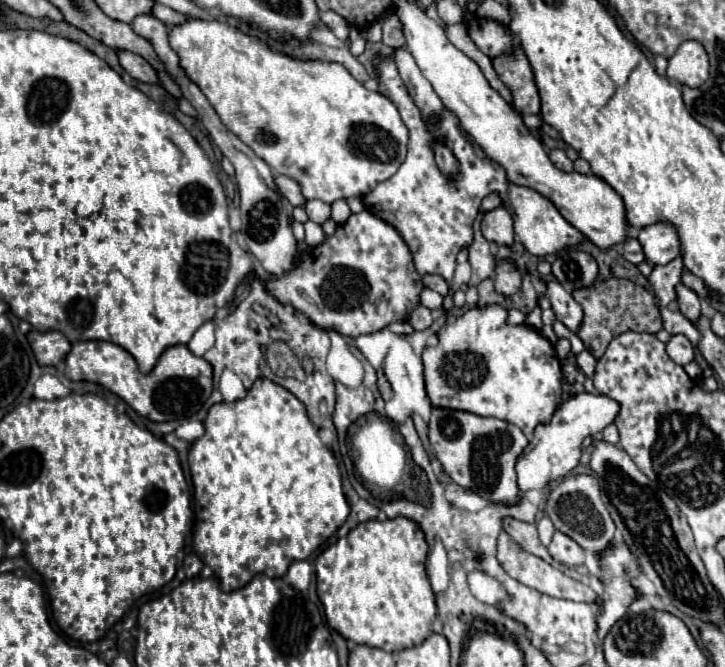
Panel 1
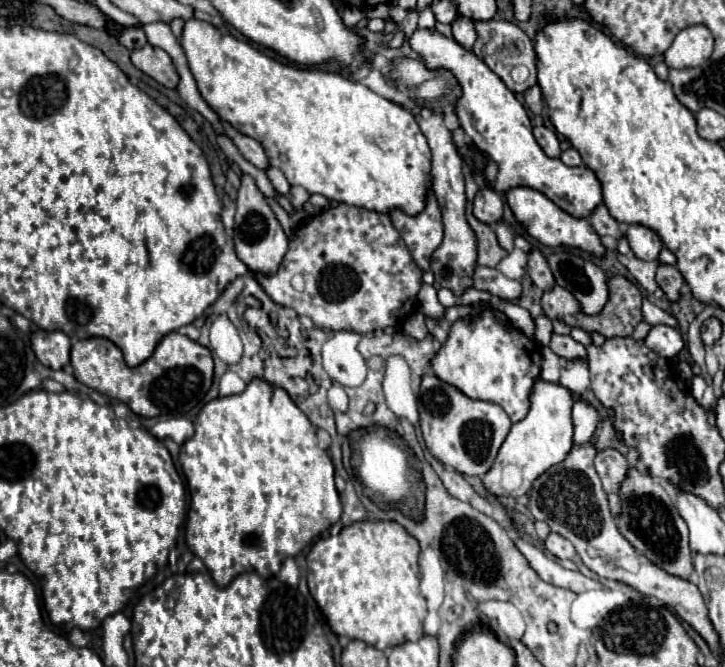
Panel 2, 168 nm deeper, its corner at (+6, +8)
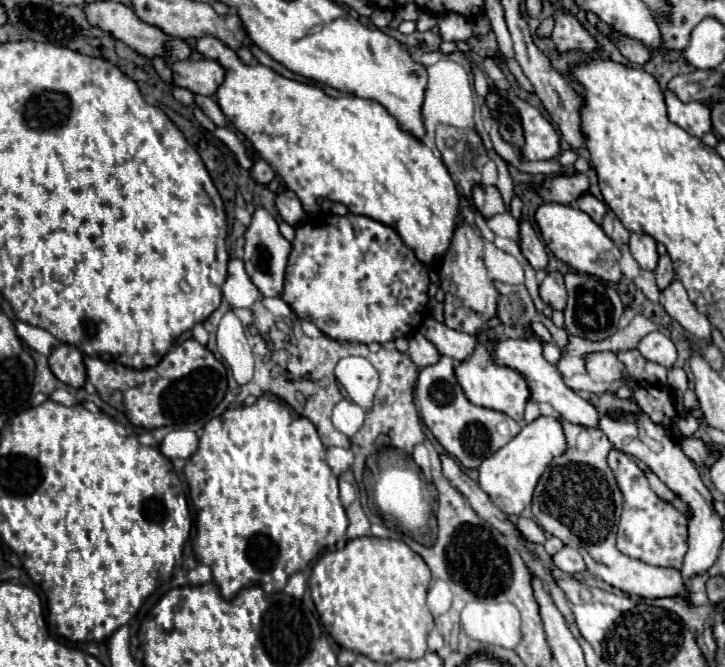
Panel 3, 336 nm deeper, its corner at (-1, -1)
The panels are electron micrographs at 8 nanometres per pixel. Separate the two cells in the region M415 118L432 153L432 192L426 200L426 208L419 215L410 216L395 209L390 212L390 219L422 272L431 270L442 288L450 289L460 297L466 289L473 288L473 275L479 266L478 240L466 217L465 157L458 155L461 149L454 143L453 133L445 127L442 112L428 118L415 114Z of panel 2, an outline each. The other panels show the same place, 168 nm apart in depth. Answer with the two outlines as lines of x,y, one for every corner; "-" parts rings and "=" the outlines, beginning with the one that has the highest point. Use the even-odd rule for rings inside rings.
442,112
432,114
428,118
415,114
415,118
422,133
426,136
432,153
432,191
441,209
444,224
443,241
431,255
430,270
434,274
435,281
438,281
442,288
450,289
454,295
460,297
466,289
473,288
473,275
479,266
478,240
466,217
467,197
463,175
465,157
458,155
461,149
457,148
454,143
453,133
445,127
=
434,192
429,193
426,208
419,215
406,215
399,209
390,212
389,215
418,267
422,272
429,271
431,255
444,237
441,209

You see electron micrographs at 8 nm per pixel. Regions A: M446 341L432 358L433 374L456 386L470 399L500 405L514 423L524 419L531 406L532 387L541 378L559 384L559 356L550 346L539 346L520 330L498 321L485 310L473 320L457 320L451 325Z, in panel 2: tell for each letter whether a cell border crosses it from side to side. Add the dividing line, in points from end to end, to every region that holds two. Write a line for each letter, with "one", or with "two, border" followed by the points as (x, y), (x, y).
A: two, border (540, 347), (540, 362), (540, 377)

